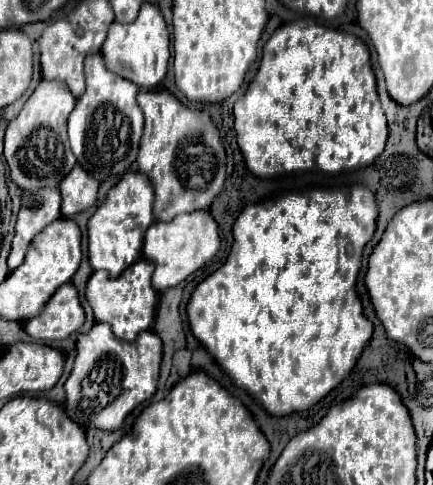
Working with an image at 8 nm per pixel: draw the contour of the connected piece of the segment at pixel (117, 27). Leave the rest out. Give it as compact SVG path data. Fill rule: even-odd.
M145 1L141 5L139 17L129 23L111 23L109 31L107 31L107 39L103 43L103 57L105 57L105 65L107 69L111 69L113 73L119 73L121 77L131 79L135 85L143 87L143 89L153 89L157 87L165 73L167 73L167 63L169 63L169 31L167 31L167 23L163 19L161 9L151 3Z

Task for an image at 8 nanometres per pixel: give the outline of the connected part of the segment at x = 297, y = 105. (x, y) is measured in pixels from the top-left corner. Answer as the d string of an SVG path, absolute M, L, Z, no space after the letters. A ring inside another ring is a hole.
M307 19L285 23L269 37L269 41L263 45L263 59L259 63L257 75L249 83L245 95L241 99L237 99L233 115L235 115L237 145L239 145L239 149L241 149L243 157L245 157L247 169L257 177L275 177L275 175L281 175L281 173L303 171L303 169L311 169L311 167L319 167L325 173L337 173L337 171L343 171L343 169L365 167L365 165L371 165L383 153L385 141L387 141L387 121L385 121L385 113L381 109L381 101L379 101L379 95L377 95L375 73L371 69L371 57L369 57L367 45L361 39L357 39L355 35L351 35L351 33L341 33L341 31L323 27L323 25L315 23L315 21L307 21Z

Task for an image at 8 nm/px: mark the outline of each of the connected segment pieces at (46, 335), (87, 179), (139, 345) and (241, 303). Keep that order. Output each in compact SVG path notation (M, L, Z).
M67 283L55 293L55 297L51 297L51 301L47 301L39 317L33 317L29 323L25 323L25 329L35 339L55 341L69 337L83 323L85 313L79 301L79 293L73 283Z
M75 165L73 171L61 181L59 189L63 197L61 213L63 217L73 217L95 205L99 181L93 179L89 173L85 173L81 165Z
M95 323L87 333L81 333L77 337L77 357L73 363L73 371L69 379L65 381L67 415L81 427L95 427L95 429L105 429L105 431L119 429L125 417L139 403L143 403L155 393L161 357L163 357L163 345L161 345L161 339L153 331L143 331L133 343L127 343L127 341L119 341L107 323Z
M353 185L349 189L311 189L303 193L285 193L273 199L247 205L233 225L235 243L231 247L231 253L225 265L219 267L215 273L211 273L205 281L201 281L195 287L189 299L189 305L187 305L187 315L189 315L189 325L191 325L193 335L205 345L205 349L213 355L219 367L235 381L237 387L249 391L263 403L267 413L281 417L289 413L307 411L309 407L319 403L331 389L335 389L351 373L363 347L369 343L373 335L373 323L365 319L363 315L363 305L355 291L355 283L357 283L357 275L361 267L361 253L367 241L373 237L377 217L379 217L379 205L367 185Z

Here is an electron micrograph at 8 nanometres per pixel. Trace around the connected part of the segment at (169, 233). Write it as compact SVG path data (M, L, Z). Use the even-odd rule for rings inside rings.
M209 211L185 213L183 217L175 217L175 221L169 223L155 221L151 229L147 229L143 243L143 255L157 265L153 273L153 285L157 291L165 291L181 283L193 271L203 267L217 253L217 249L219 249L219 231Z

